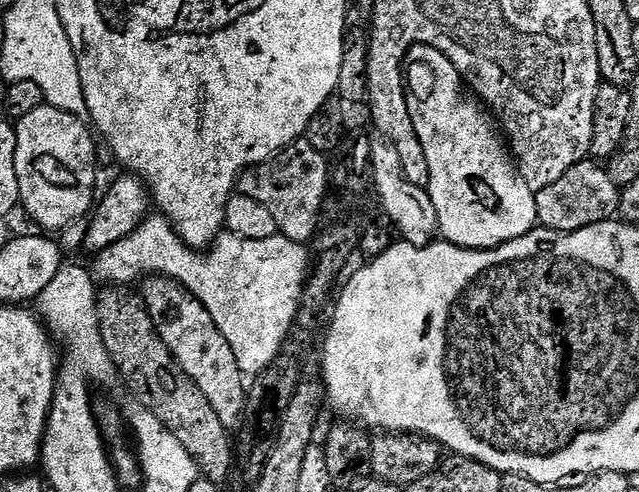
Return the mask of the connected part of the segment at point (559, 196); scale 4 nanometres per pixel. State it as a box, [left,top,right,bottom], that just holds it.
[536,159,621,233]

